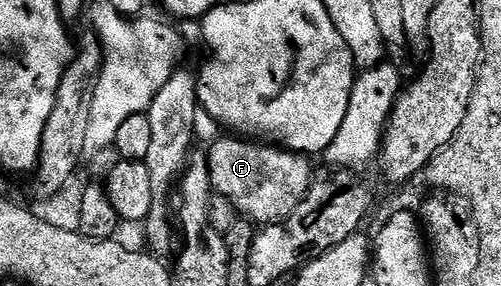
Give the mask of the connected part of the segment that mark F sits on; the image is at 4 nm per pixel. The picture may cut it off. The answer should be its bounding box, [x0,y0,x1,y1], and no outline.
[207,135,315,227]

